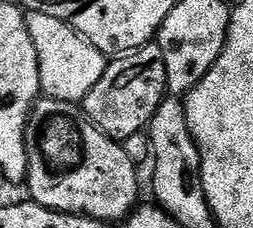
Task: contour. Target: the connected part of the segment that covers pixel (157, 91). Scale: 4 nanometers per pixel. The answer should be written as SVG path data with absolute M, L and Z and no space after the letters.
M156 41L132 53L114 58L106 66L99 85L87 93L83 104L85 115L103 134L124 141L142 134L155 117L159 105L166 99L167 61Z

